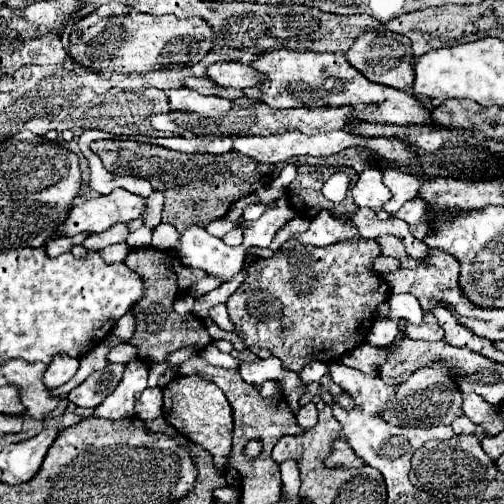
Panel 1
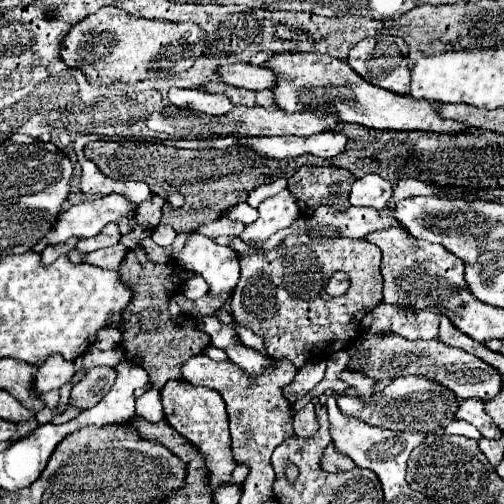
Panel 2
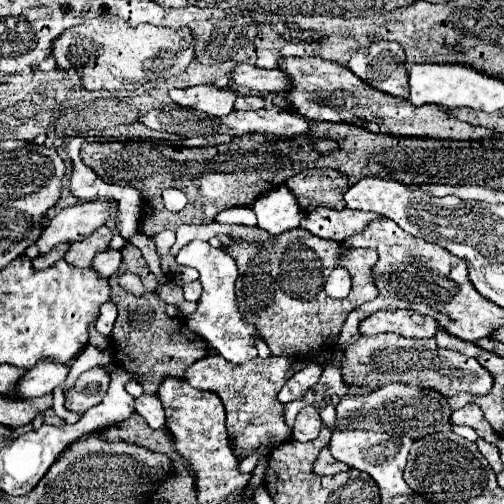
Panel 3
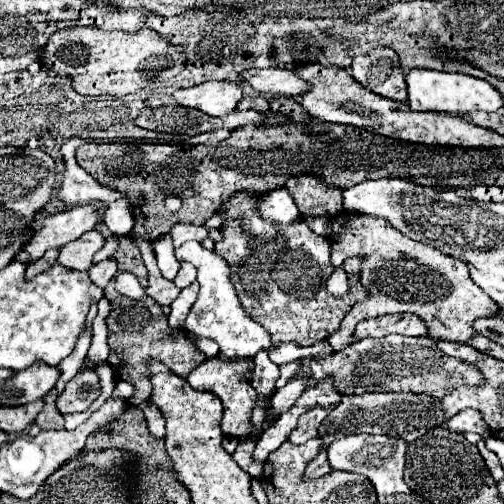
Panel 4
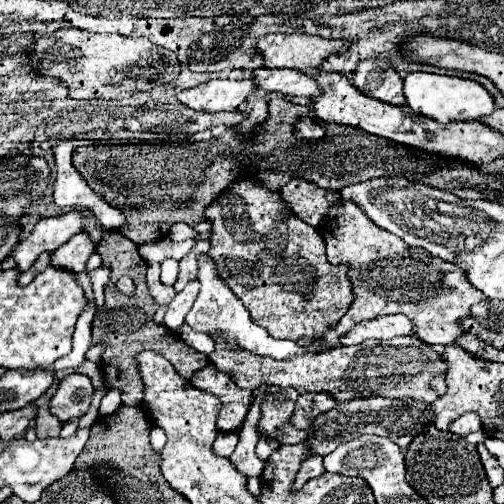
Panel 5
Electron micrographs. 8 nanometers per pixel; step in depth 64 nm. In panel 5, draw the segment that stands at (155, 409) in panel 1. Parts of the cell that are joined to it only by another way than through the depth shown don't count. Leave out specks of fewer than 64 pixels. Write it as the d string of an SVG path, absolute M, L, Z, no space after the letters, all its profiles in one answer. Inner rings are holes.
M152 428L152 432L150 432L150 444L152 444L154 452L162 452L162 448L166 444L166 436L164 436L162 428Z

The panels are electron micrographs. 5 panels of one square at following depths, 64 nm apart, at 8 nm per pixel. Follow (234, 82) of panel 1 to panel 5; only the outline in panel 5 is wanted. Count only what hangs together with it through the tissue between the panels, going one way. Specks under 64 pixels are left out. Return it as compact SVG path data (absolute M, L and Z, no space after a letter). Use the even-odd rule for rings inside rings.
M258 68L254 70L254 80L258 88L266 92L280 92L284 96L304 96L304 98L316 98L320 96L320 86L312 76L306 76L296 70L266 70Z

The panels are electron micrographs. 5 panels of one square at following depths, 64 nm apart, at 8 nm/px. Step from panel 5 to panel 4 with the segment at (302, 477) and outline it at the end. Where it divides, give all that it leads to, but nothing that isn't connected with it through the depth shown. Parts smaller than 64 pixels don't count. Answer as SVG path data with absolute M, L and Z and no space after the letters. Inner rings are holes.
M318 452L318 456L306 466L304 470L304 480L312 480L312 478L320 478L324 474L332 472L332 468L328 468L328 460L326 460L326 452Z

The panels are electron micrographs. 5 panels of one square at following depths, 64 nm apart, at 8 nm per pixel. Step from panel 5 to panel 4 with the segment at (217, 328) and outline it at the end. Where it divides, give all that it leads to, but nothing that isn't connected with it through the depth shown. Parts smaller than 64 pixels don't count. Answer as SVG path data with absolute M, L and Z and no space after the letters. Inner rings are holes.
M194 240L184 242L182 246L174 248L174 254L180 262L192 262L198 270L197 281L200 291L198 300L194 302L190 314L186 316L184 323L186 332L190 332L194 336L208 336L208 338L216 340L220 346L220 352L226 354L228 358L234 358L234 356L254 358L256 352L266 350L274 364L286 364L286 362L294 362L304 356L326 356L332 352L332 346L326 340L320 340L318 344L312 344L312 346L298 346L298 344L290 344L290 342L272 344L270 334L244 312L244 308L234 292L234 286L230 282L228 264L224 264L224 260L220 256L212 254L212 250L202 248L202 244L194 242Z

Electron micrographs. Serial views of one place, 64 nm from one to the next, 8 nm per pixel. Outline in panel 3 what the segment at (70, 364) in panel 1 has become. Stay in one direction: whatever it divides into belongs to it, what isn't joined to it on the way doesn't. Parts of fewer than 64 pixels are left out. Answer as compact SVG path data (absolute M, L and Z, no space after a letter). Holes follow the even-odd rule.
M40 360L34 368L26 370L26 374L18 380L18 386L4 396L12 400L28 400L50 394L58 384L62 384L68 376L68 368L64 364L56 364L50 360Z

